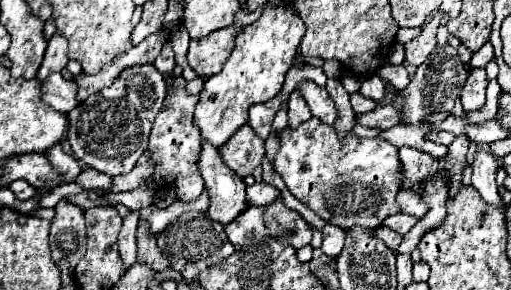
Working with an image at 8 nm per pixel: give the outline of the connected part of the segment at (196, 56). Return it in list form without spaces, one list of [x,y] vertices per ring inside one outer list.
[[[226,27],[218,29],[202,39],[192,39],[188,47],[188,65],[198,73],[198,75],[214,75],[222,71],[226,59],[230,57],[230,51],[234,49],[234,39],[238,35],[238,27]]]

